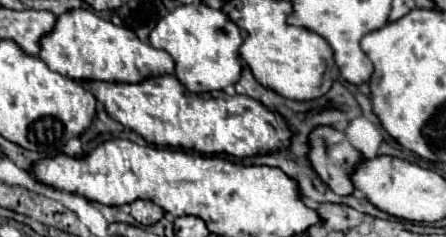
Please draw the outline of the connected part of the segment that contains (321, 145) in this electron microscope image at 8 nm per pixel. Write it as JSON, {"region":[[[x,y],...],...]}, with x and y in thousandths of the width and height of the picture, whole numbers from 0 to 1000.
{"region":[[[706,536],[693,561],[693,688],[720,764],[756,823],[787,823],[787,730],[814,671],[778,578],[747,536]]]}

